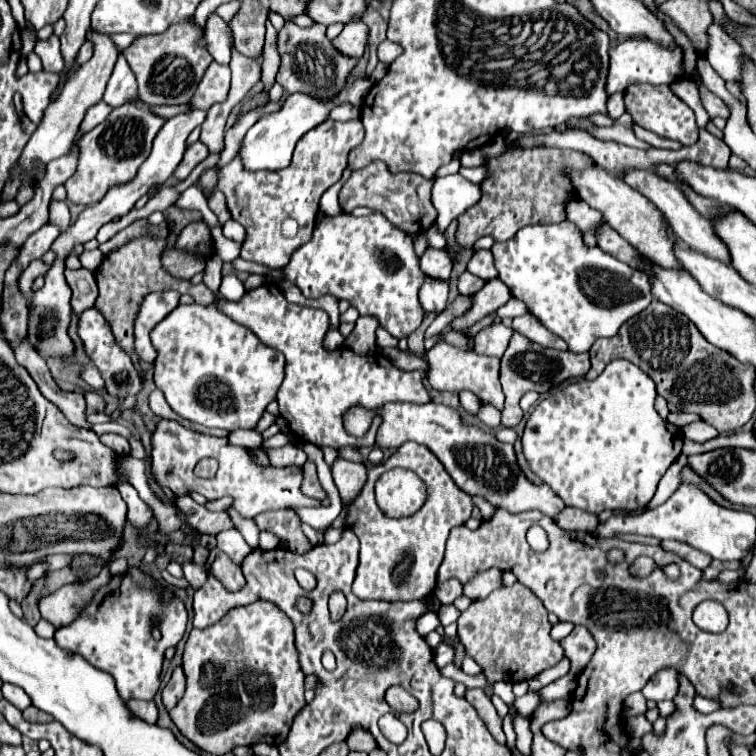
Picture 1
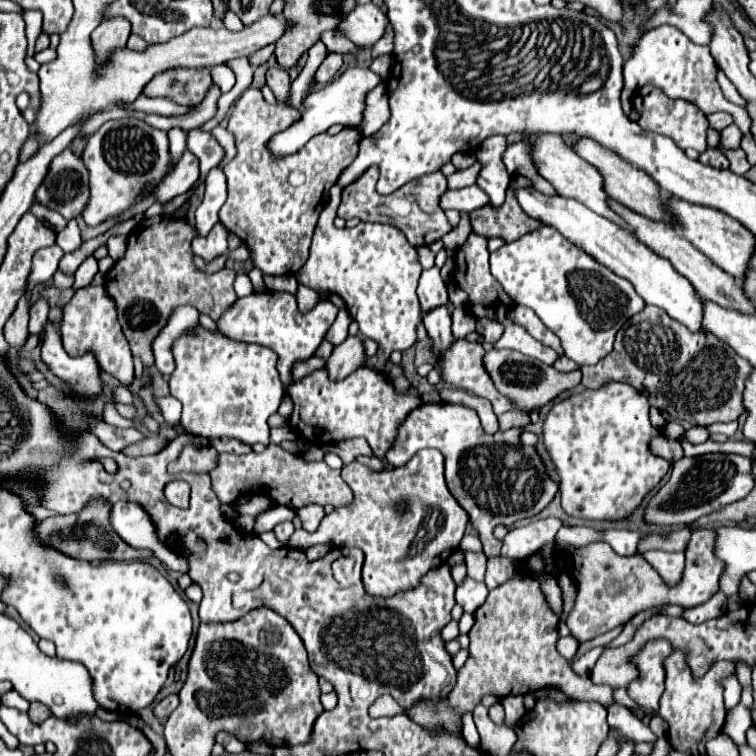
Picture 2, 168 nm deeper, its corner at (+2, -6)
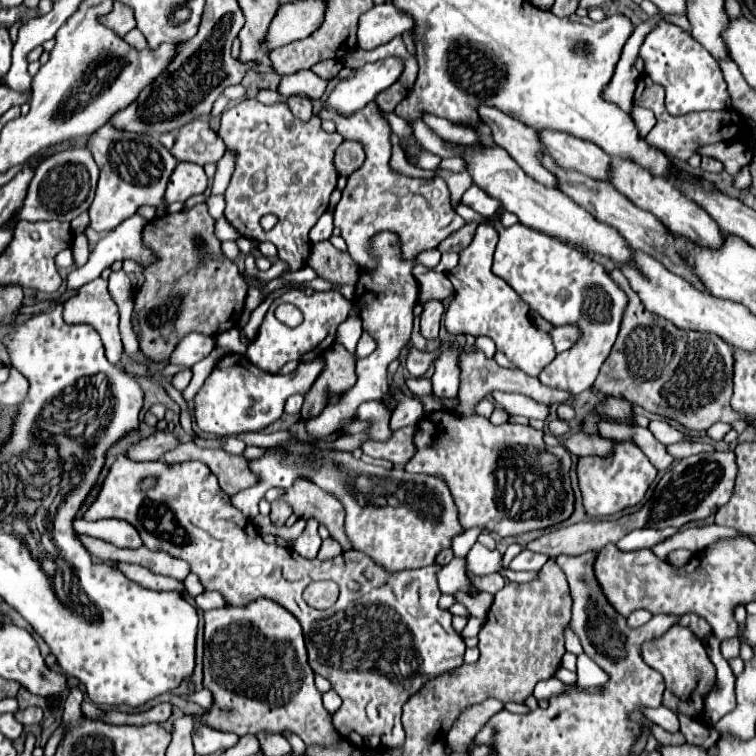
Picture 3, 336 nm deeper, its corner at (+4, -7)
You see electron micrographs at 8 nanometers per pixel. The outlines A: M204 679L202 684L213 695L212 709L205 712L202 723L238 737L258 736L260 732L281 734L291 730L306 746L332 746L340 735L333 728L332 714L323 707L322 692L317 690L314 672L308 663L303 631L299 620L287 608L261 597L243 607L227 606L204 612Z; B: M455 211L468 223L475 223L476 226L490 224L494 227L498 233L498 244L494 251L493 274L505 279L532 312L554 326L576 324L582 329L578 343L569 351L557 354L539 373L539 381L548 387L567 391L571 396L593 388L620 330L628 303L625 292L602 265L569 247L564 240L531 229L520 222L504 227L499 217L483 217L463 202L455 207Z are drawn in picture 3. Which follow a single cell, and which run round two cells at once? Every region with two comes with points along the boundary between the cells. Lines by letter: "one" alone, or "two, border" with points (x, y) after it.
A: one
B: one

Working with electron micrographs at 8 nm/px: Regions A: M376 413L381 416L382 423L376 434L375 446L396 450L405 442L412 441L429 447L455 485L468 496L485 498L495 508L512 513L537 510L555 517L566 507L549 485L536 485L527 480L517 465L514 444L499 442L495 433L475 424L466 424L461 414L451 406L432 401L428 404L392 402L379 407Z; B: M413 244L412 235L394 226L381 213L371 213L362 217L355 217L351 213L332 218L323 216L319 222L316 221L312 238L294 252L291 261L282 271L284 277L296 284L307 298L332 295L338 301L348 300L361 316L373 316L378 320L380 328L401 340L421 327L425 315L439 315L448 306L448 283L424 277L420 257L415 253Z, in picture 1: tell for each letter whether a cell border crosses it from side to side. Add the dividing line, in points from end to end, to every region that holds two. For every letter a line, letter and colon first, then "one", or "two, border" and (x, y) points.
A: one
B: two, border (425, 278), (420, 285), (418, 299), (420, 306), (426, 314)

